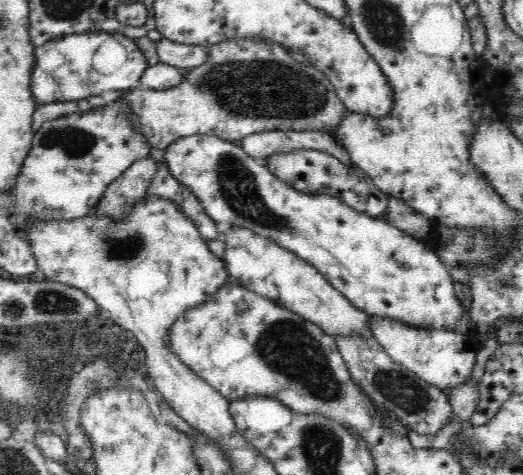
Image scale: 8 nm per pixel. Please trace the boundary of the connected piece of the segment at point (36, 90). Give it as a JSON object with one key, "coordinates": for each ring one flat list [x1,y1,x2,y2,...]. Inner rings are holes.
{"coordinates":[[85,31,85,33,71,33,55,37,43,45,35,48,35,64,31,69,31,92,33,100,41,104,57,102,55,93,61,93,61,101,82,100,89,96,98,96,103,92,123,91,133,89,140,83,143,72,149,67,143,52,133,39,124,35,117,35,119,41,125,41,123,45,129,51,127,63,119,69,119,73,113,75,101,75,93,69,91,61,97,53,97,49,113,35,109,31]]}

